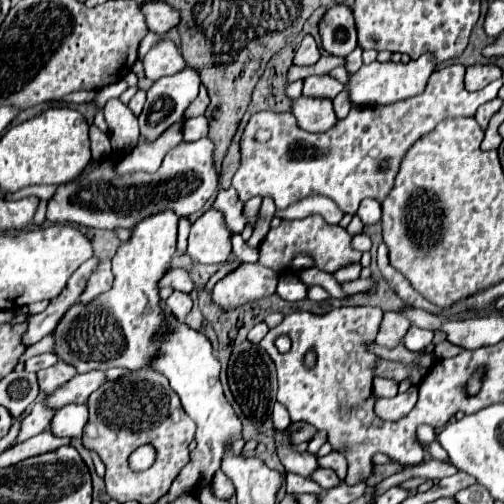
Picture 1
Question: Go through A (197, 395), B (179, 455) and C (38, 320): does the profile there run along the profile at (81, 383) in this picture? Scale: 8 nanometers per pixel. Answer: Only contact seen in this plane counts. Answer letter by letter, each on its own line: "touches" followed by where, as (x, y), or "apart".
A: apart
B: touches (95, 391)
C: apart

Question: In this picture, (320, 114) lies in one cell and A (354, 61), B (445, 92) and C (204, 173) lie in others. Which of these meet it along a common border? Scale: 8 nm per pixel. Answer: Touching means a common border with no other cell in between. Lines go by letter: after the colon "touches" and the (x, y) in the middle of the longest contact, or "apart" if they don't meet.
A: apart
B: touches (308, 130)
C: apart

